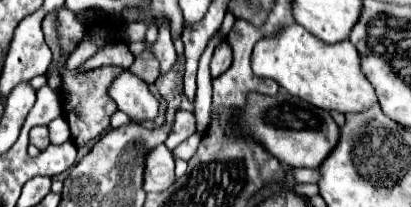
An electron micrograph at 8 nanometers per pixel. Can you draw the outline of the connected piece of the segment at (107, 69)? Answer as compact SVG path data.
M60 60L60 74L62 74L62 94L64 94L64 116L70 124L70 132L72 132L72 142L76 146L84 146L86 142L98 138L100 134L110 130L110 116L118 110L118 106L114 104L114 100L110 98L110 94L106 94L106 90L110 88L110 82L114 82L114 78L122 72L122 68L112 68L112 66L104 66L98 70L90 70L80 74L78 70L66 72L64 74L64 64L66 60Z

